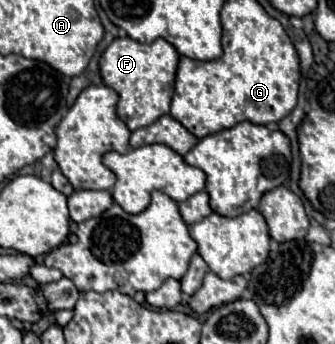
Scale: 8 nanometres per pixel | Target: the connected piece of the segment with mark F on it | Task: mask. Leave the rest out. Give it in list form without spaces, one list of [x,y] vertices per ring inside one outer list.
[[[125,37],[115,39],[103,51],[99,59],[101,79],[119,95],[117,117],[127,125],[127,129],[135,131],[139,127],[147,127],[169,111],[177,63],[179,53],[165,39],[155,39],[153,43],[139,43]]]

